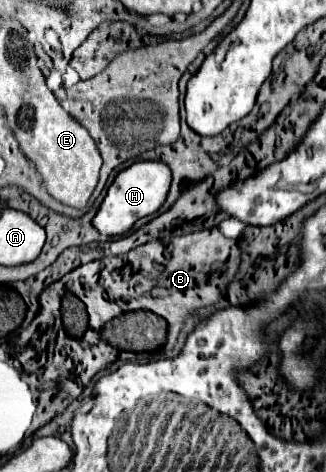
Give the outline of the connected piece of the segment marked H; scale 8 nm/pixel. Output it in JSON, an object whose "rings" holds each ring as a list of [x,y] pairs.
{"rings":[[[157,161],[133,163],[131,167],[123,169],[111,183],[97,215],[93,217],[93,227],[107,237],[115,237],[129,231],[137,219],[155,213],[163,205],[169,185],[171,185],[171,171],[165,163],[157,163]]]}

